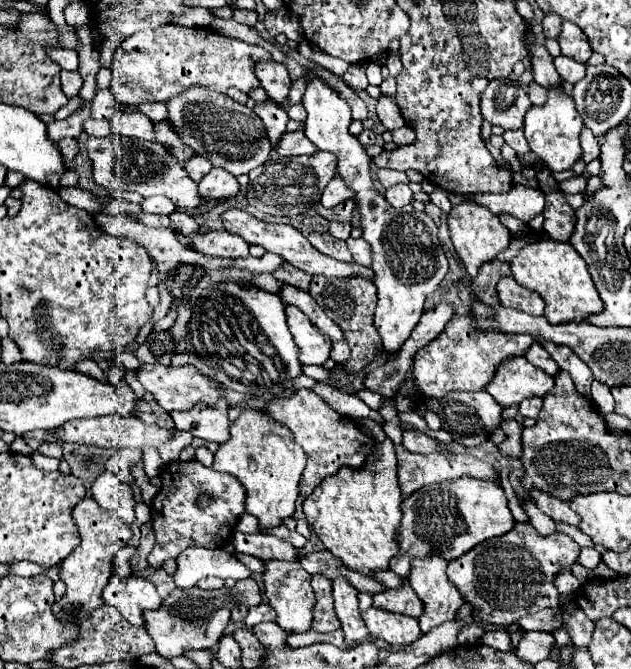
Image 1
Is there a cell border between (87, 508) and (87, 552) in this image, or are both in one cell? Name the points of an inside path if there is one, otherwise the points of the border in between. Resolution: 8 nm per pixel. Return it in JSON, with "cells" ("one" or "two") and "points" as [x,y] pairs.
{"cells":"one","points":[[85,530]]}

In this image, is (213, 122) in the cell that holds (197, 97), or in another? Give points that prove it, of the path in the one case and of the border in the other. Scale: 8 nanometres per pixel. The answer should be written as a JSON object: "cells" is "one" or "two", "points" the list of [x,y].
{"cells":"one","points":[[206,107]]}

